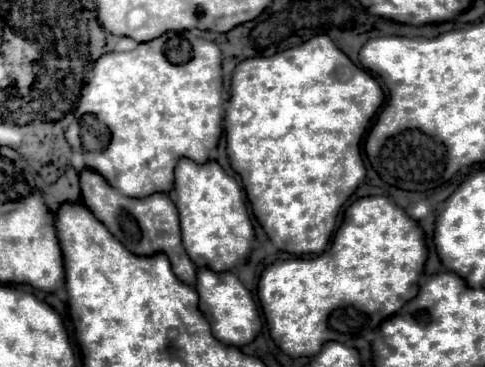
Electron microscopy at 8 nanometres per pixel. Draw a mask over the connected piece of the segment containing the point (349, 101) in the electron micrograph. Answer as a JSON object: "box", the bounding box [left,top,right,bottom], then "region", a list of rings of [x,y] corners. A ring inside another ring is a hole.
{"box":[225,36,385,254],"region":[[[315,36],[307,44],[301,44],[297,48],[289,48],[287,52],[279,52],[271,56],[255,56],[247,58],[237,64],[233,78],[231,78],[231,100],[225,112],[225,134],[227,134],[227,154],[231,160],[231,168],[241,176],[241,182],[245,186],[247,198],[253,206],[253,214],[265,228],[269,240],[283,252],[291,254],[319,254],[329,244],[331,234],[335,230],[337,214],[341,210],[339,196],[349,200],[349,196],[355,192],[359,182],[363,180],[363,160],[361,160],[361,138],[367,130],[371,118],[379,110],[379,106],[385,102],[385,94],[379,86],[379,82],[363,68],[351,62],[349,56],[345,56],[327,36]]]}

